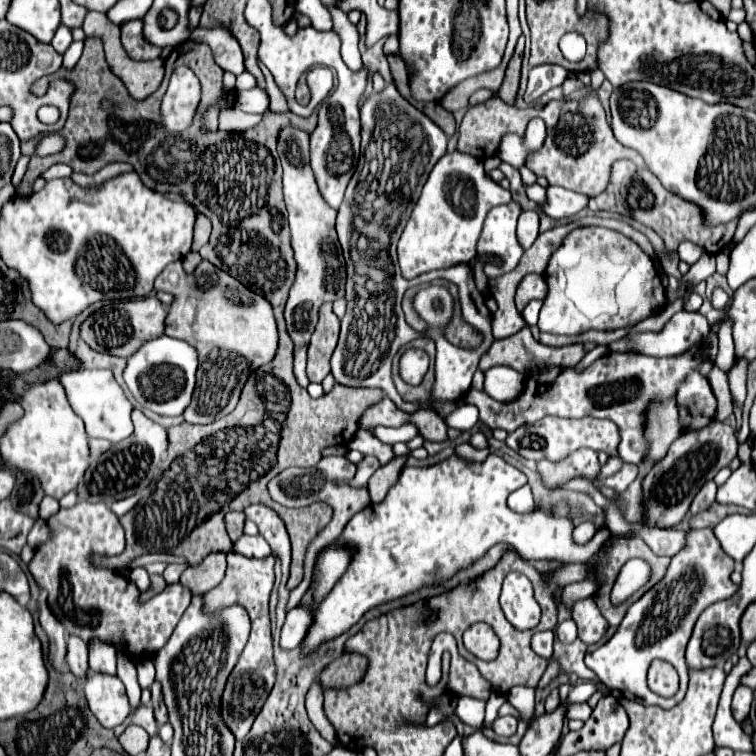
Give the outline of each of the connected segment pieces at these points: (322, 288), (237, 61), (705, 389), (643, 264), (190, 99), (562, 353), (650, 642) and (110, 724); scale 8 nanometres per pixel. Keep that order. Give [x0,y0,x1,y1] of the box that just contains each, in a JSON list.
[[278,127,346,387],[190,27,244,75],[678,375,716,429],[540,227,666,335],[160,67,200,133],[480,327,586,373],[586,527,736,709],[84,671,132,729]]

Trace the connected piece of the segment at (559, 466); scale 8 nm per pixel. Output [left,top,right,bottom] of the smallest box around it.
[536,449,600,491]

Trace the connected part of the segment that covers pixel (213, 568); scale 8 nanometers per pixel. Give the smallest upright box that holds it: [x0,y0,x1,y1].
[180,553,226,595]

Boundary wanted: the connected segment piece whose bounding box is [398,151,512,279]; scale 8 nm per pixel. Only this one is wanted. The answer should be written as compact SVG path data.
M460 151L446 153L434 165L398 241L398 261L402 275L406 279L414 279L434 269L470 263L476 257L476 241L482 233L482 221L486 219L486 213L492 207L510 201L510 191L502 189L486 175L482 161Z

